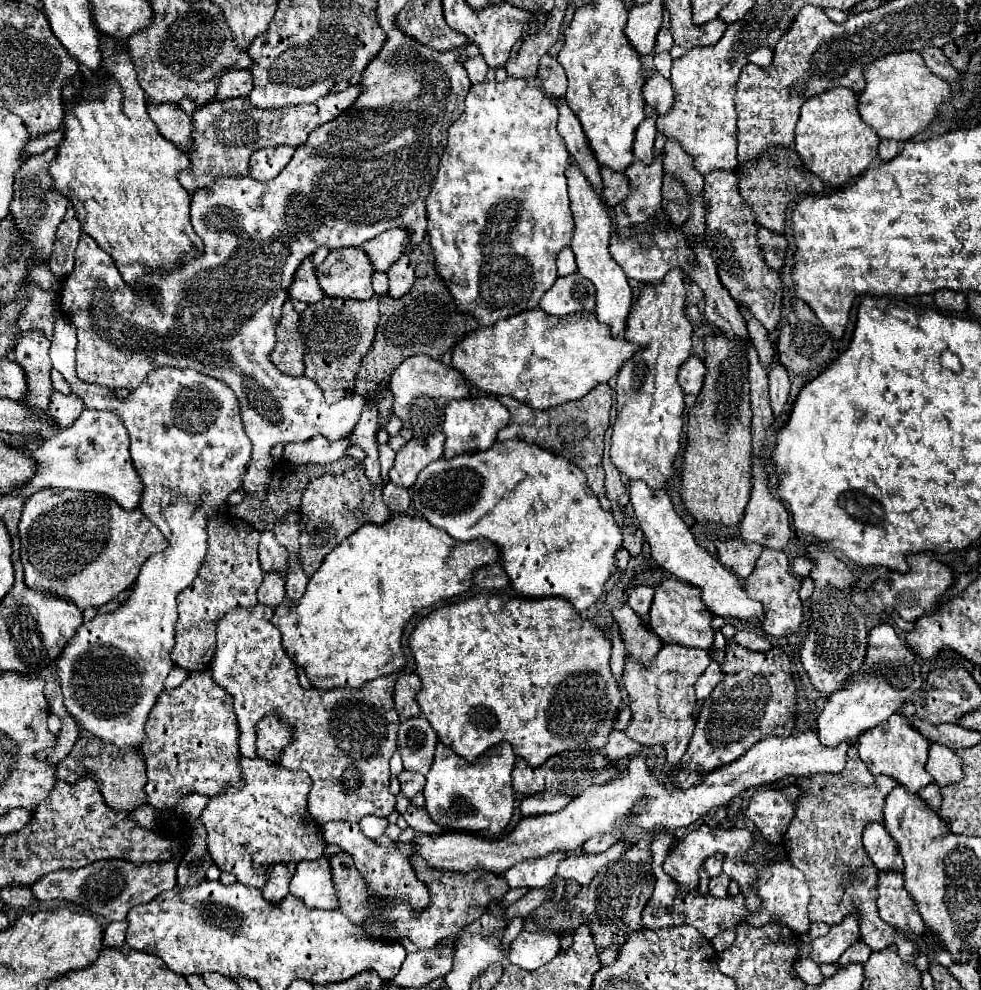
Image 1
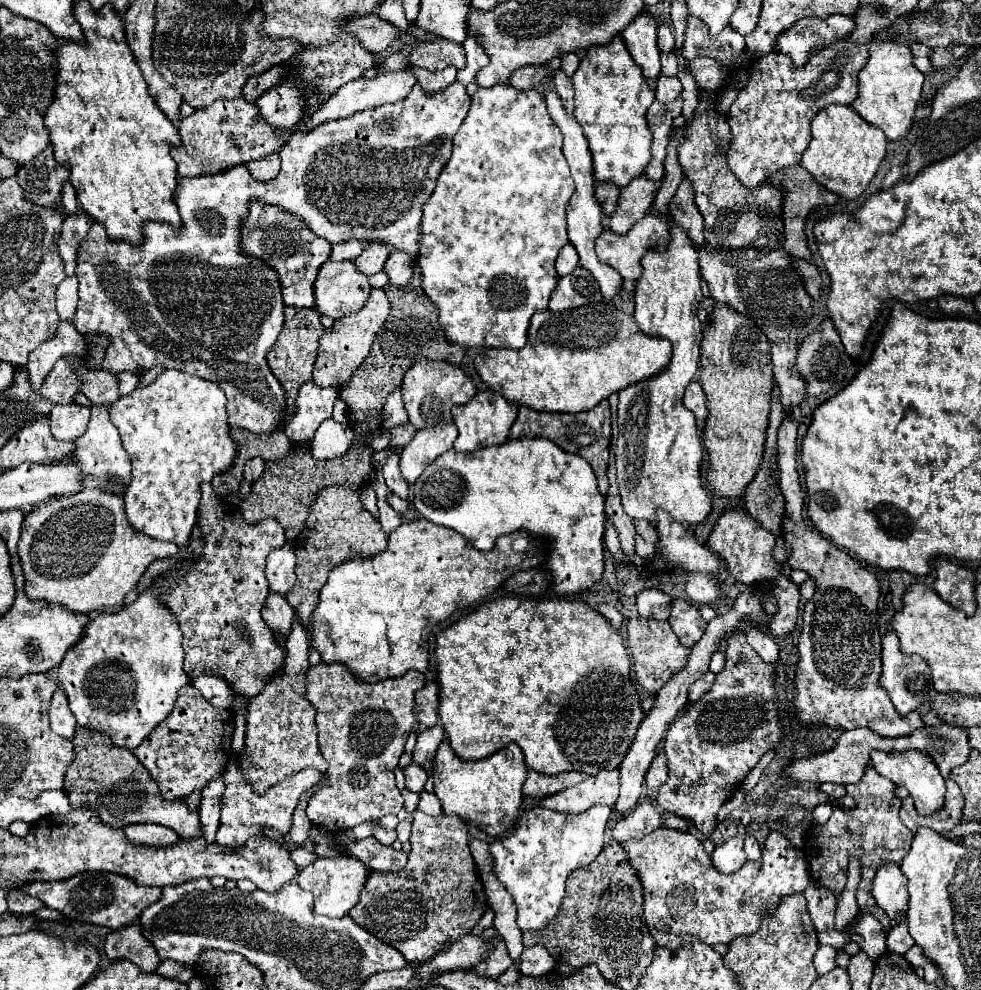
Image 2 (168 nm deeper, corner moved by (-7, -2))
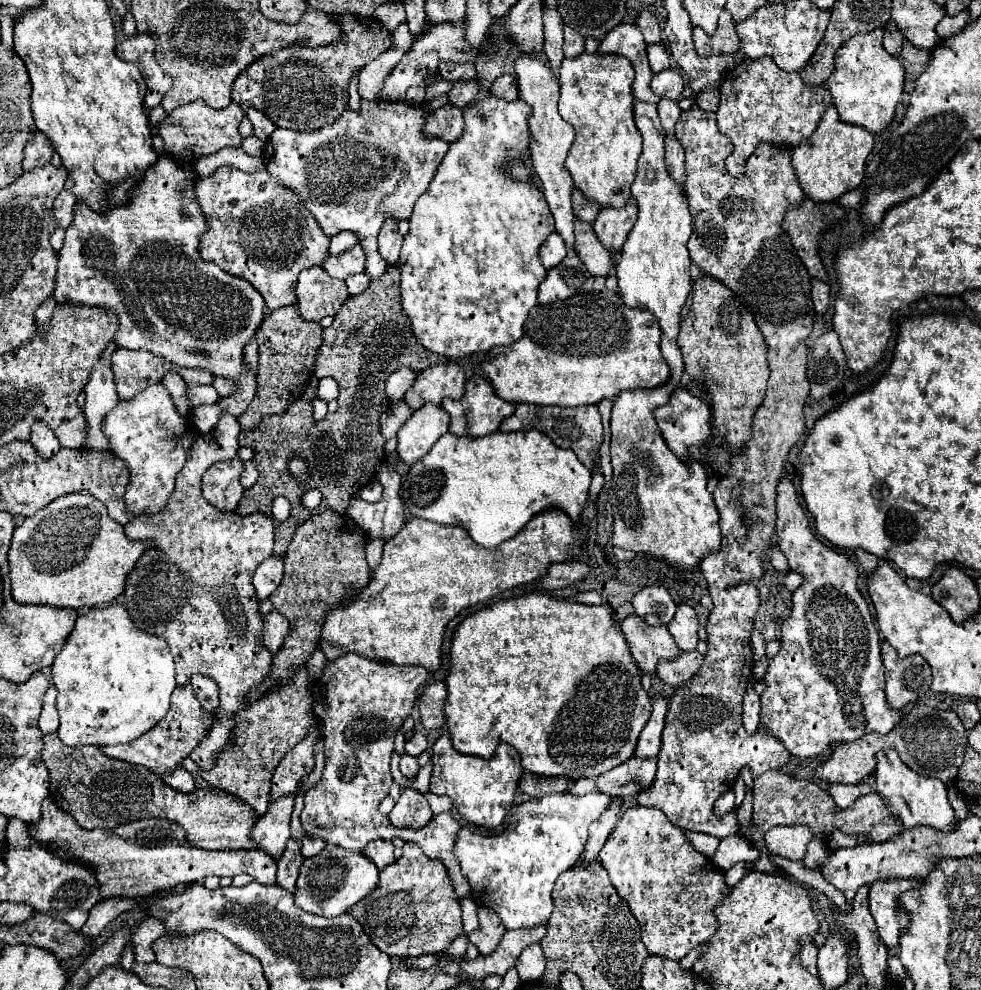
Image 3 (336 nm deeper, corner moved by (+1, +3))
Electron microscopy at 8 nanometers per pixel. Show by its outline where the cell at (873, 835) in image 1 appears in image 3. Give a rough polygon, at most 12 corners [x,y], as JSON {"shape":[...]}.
{"shape":[[922,879],[878,881],[870,913],[880,941],[894,949],[908,929],[900,895]]}

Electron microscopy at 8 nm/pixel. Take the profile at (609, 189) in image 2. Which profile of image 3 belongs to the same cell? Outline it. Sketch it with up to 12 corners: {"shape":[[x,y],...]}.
{"shape":[[572,189],[574,215],[592,223],[598,205],[588,201],[578,189]]}

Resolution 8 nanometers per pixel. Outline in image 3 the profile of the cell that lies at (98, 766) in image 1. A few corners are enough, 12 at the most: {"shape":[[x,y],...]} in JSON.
{"shape":[[44,735],[50,797],[102,829],[166,817],[204,849],[258,849],[252,805]]}

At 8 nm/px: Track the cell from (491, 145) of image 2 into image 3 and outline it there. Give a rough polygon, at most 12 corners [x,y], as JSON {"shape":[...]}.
{"shape":[[528,105],[464,111],[400,249],[418,343],[522,337],[554,231]]}

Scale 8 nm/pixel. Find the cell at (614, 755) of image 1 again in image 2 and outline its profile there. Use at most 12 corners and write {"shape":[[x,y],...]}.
{"shape":[[600,770],[540,806],[582,814],[618,800],[618,770]]}

